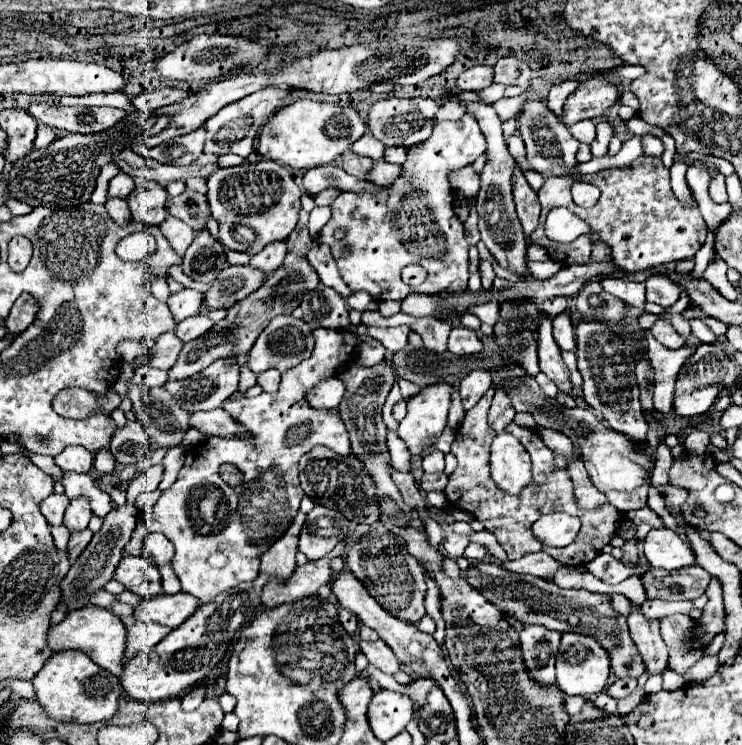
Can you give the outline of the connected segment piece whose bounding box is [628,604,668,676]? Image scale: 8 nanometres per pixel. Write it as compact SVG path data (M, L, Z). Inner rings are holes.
M632 604L628 612L628 628L632 634L632 640L638 646L640 656L646 664L646 674L654 676L662 672L668 664L668 648L664 646L664 640L660 636L658 620L650 620L640 612L638 604Z

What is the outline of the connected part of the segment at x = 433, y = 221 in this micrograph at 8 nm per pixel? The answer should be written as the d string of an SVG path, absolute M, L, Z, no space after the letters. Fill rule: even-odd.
M464 114L456 122L438 122L434 124L432 136L416 146L410 146L408 158L402 164L400 178L386 190L378 194L352 194L342 192L332 202L332 218L320 232L320 242L328 244L332 248L332 254L336 258L340 276L354 292L368 292L376 300L404 300L408 294L452 294L452 292L464 292L468 286L468 242L464 238L464 224L460 222L458 214L454 212L454 204L458 202L458 194L454 194L448 174L452 170L470 166L480 154L484 154L486 138L470 114ZM336 228L346 228L348 234L344 240L336 240L332 234ZM416 262L428 270L428 278L420 286L408 286L402 282L400 272L406 264Z

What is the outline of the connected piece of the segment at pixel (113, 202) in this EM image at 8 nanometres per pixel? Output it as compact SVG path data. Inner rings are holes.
M108 198L108 202L106 202L104 206L106 206L108 214L112 216L112 220L114 220L118 226L126 226L126 224L132 220L128 202L122 200L122 198Z

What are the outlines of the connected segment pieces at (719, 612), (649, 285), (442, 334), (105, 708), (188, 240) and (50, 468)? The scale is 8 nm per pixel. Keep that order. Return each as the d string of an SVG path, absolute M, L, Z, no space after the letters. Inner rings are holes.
M712 578L706 594L710 596L708 604L702 610L702 616L698 618L700 626L708 626L708 634L716 636L724 632L724 602L722 602L722 586L716 578Z
M650 276L646 280L646 300L670 308L680 298L682 288L666 276Z
M364 312L362 322L366 326L386 328L407 325L422 336L424 346L428 350L440 350L440 352L446 350L446 340L448 340L448 334L452 330L452 324L448 324L448 320L444 320L444 318L436 318L436 316L415 318L402 312L398 312L389 318L380 316L378 312Z
M76 650L56 652L52 654L36 678L30 680L36 692L36 698L44 712L60 722L74 724L92 724L110 720L118 710L118 700L122 696L120 678L106 672L98 664L94 664L86 654ZM110 684L110 686L108 686Z
M168 216L160 224L160 230L166 236L166 240L170 242L170 246L176 250L176 254L180 254L180 256L184 256L184 252L192 244L192 238L196 236L196 232L188 224L184 224L184 222L180 222L178 218L172 218L172 216Z
M30 452L30 460L32 460L42 472L46 472L48 476L52 476L56 482L60 482L60 478L64 478L64 472L56 466L54 458L50 458L50 456L38 456L38 454L32 454L32 452Z

